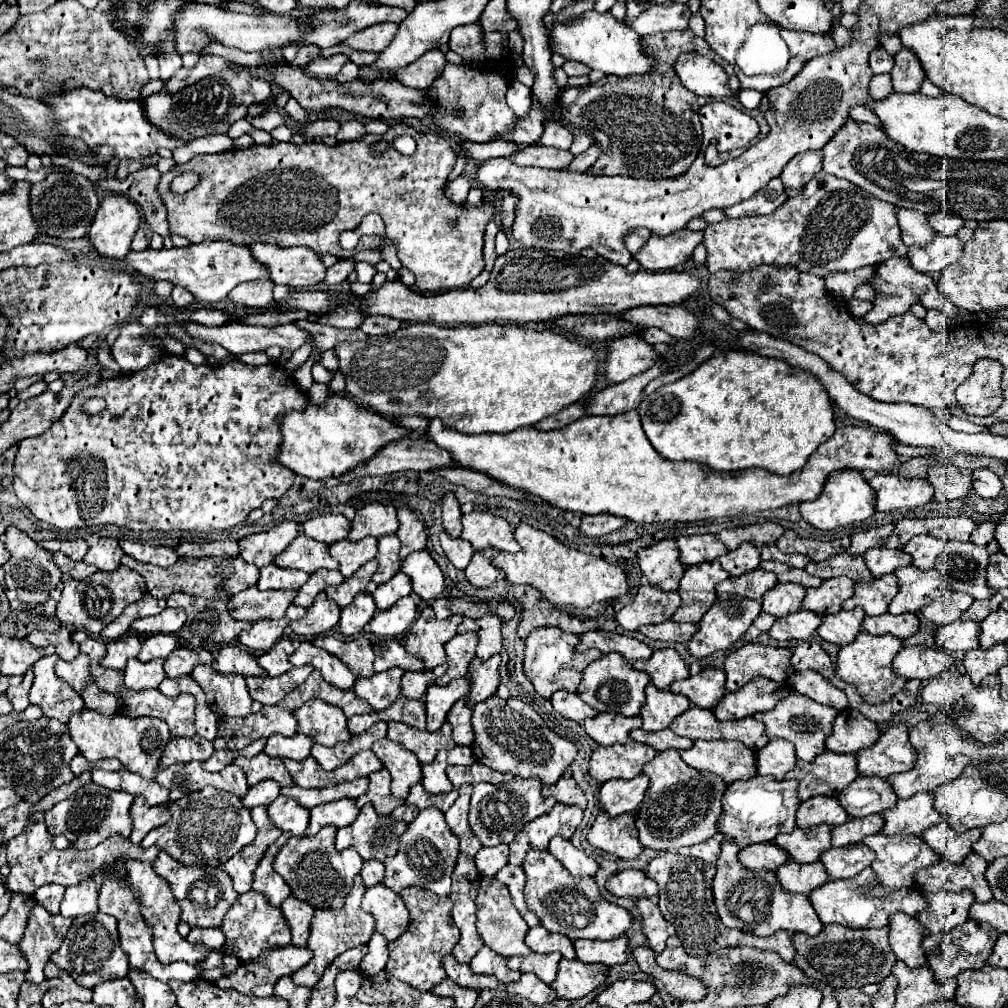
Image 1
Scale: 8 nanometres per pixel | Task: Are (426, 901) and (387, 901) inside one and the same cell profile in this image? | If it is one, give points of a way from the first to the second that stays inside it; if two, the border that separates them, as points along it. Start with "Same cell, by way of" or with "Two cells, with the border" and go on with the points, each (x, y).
Two cells, with the border (387, 941), (394, 941), (396, 938), (399, 938), (410, 925), (408, 909), (399, 893)

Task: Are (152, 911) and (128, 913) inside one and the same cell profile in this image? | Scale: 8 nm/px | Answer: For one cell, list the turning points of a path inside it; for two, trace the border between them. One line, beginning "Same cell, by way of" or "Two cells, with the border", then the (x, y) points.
Two cells, with the border (124, 877), (125, 883), (136, 897), (140, 914), (144, 917), (145, 923), (151, 928), (156, 956), (165, 965)

